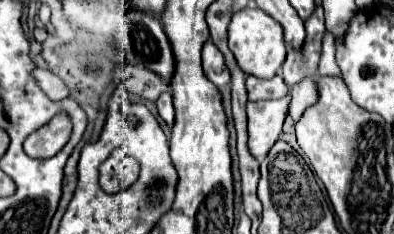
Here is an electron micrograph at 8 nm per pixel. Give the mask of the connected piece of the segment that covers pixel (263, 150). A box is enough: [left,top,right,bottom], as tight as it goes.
[247,98,291,160]

